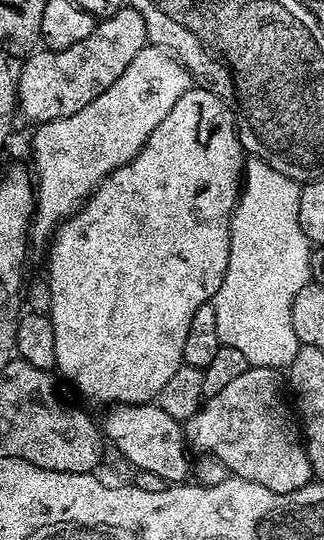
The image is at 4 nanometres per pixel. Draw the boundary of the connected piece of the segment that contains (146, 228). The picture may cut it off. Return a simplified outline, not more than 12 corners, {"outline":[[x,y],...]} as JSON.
{"outline":[[191,89],[49,244],[57,374],[153,403],[230,256],[236,116]]}

